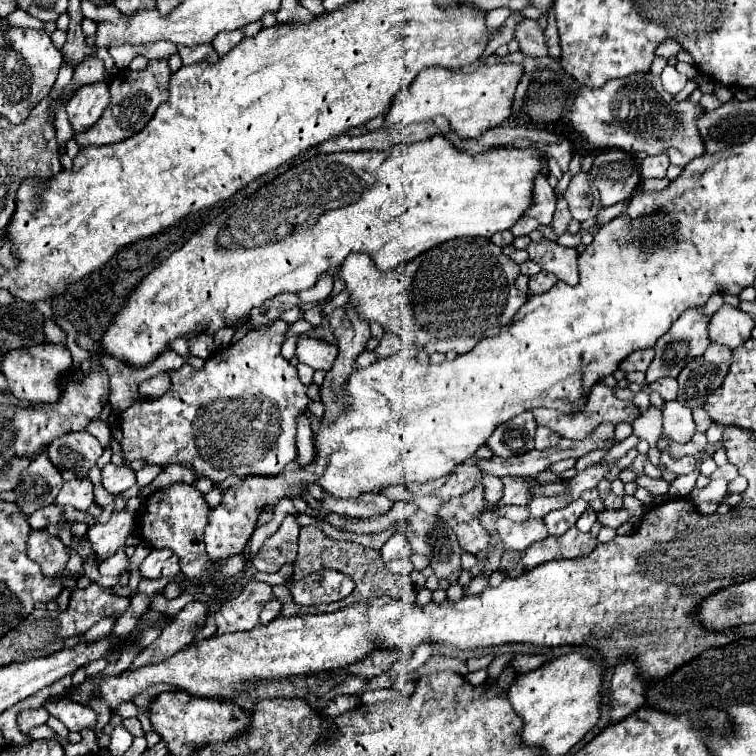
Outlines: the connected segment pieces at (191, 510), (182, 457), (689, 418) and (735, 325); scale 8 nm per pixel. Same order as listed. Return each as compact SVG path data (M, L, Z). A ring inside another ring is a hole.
M175 483L169 485L165 489L159 489L157 493L149 495L149 499L143 503L141 511L139 511L139 529L143 535L143 541L147 541L151 547L169 547L179 555L179 565L181 565L181 573L187 579L199 579L203 583L211 583L211 581L223 581L223 579L235 579L243 567L243 555L237 557L229 557L225 561L217 561L211 563L207 559L205 553L205 543L203 543L203 529L209 521L209 511L211 507L205 503L203 495L193 487L193 485L185 485L185 483ZM211 565L217 565L217 577L207 575L207 569Z
M277 319L273 321L271 325L267 327L261 327L257 331L249 331L241 341L237 341L235 345L223 349L223 351L215 351L203 365L203 369L195 369L191 365L183 365L181 369L175 369L175 371L169 371L169 377L171 377L171 389L161 395L159 399L137 399L133 401L131 407L127 407L123 413L121 413L121 433L123 433L123 439L121 439L121 447L123 447L123 459L125 461L139 461L139 459L145 459L145 465L189 465L197 477L207 477L211 481L223 481L231 475L239 475L239 477L247 477L247 475L275 475L279 471L285 469L287 463L291 463L295 457L297 457L297 447L295 447L295 427L297 427L297 415L299 413L305 413L307 411L307 403L309 403L309 397L305 393L305 385L299 381L299 375L295 371L295 367L283 359L281 355L281 345L285 341L285 333L289 329L289 323L283 321L283 319Z
M681 401L663 405L663 431L677 443L687 443L695 435L695 421L691 409Z
M723 305L709 321L709 339L713 343L735 349L751 337L755 321L737 307Z

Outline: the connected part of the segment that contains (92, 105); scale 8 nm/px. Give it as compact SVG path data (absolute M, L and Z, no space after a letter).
M97 81L97 83L81 85L73 93L71 101L67 103L67 113L69 113L71 127L77 133L89 129L101 117L101 113L107 109L109 101L111 99L109 99L107 83Z

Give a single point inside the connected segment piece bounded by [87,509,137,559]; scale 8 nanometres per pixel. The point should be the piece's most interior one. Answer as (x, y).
(106, 539)

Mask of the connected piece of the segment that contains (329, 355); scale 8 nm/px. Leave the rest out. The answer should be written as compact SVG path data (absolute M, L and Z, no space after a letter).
M299 339L297 343L297 359L299 363L305 363L313 369L323 369L329 371L331 363L337 357L337 347L329 345L325 341L317 341L317 339Z

